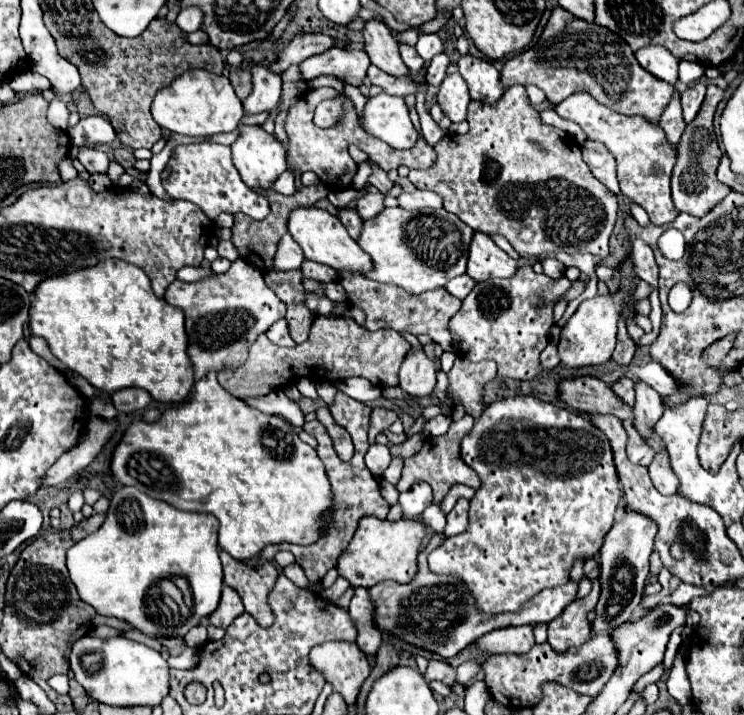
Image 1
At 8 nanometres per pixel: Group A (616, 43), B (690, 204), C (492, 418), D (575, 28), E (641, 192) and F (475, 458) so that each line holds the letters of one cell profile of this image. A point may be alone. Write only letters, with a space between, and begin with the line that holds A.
A D
B
C F
E

